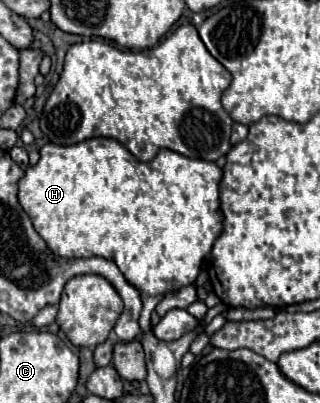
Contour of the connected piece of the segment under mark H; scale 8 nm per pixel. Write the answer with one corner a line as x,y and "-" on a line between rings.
90,138
74,146
46,144
40,150
40,162
26,168
18,200
54,254
62,258
104,256
116,262
124,278
140,290
144,304
140,326
144,328
164,294
196,280
204,256
224,232
224,214
220,214
222,176
224,172
216,162
186,158
172,150
160,150
150,162
138,162
118,140

